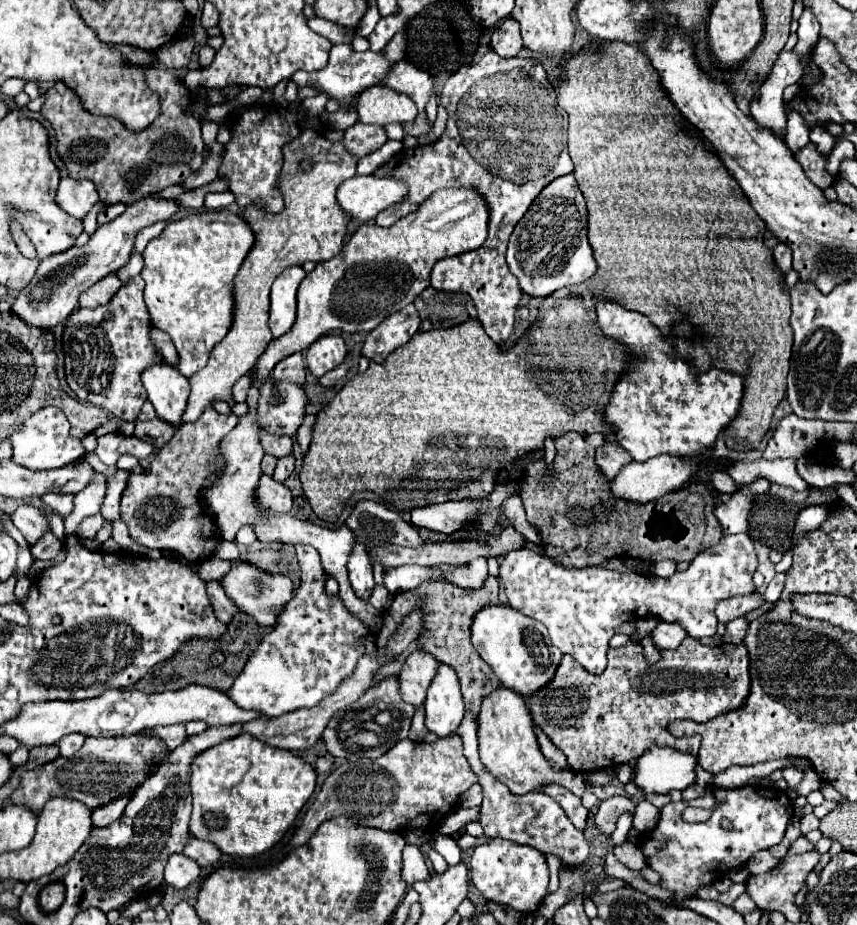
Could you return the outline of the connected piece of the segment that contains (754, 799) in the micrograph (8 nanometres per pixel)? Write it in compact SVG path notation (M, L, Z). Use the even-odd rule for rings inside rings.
M709 786L705 796L697 800L667 804L661 810L661 820L655 830L641 838L641 850L647 856L647 864L663 876L661 886L671 890L677 898L689 898L699 886L707 886L723 878L727 870L743 866L755 852L777 846L785 836L791 814L793 804L781 790L761 786L721 790ZM687 806L709 808L713 814L701 824L689 824L683 820ZM723 818L731 820L733 830L721 828Z

